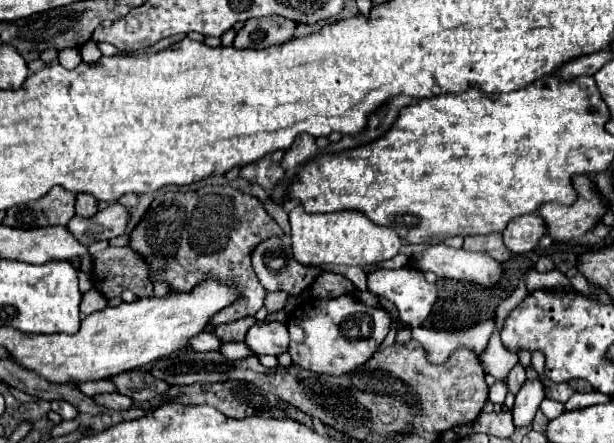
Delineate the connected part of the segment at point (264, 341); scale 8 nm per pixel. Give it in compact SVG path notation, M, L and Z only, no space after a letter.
M255 324L247 336L247 346L255 352L255 354L273 354L279 356L283 352L289 350L289 332L285 324Z

